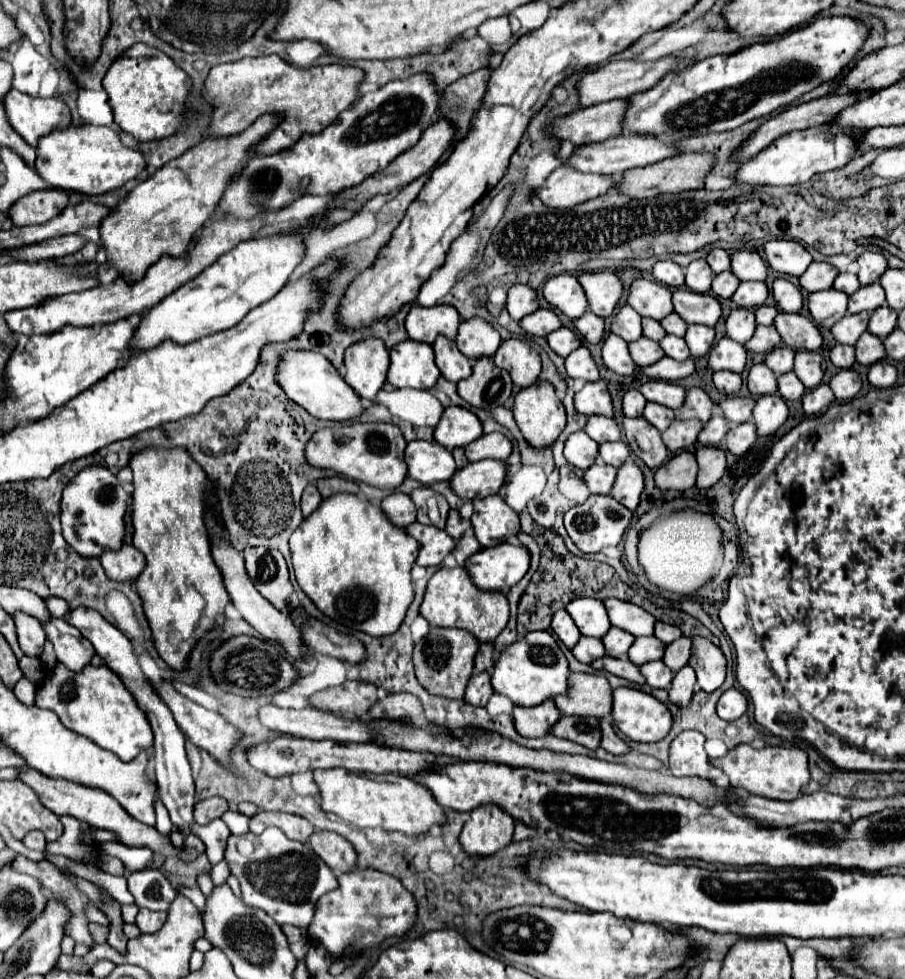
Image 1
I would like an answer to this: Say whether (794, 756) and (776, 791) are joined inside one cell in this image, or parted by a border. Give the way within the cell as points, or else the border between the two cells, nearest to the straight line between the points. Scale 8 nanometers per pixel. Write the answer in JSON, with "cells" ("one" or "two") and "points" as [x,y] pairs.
{"cells":"one","points":[[787,773]]}

